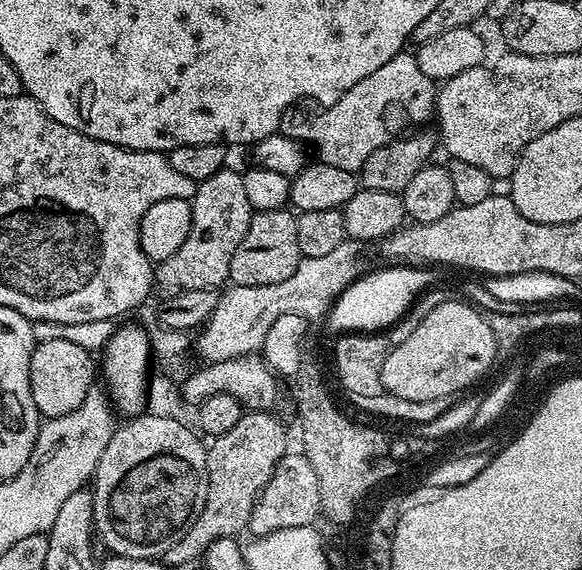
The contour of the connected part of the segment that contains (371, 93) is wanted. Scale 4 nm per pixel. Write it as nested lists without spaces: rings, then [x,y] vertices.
[[[405,50],[390,58],[386,66],[374,70],[374,74],[362,78],[358,86],[350,86],[338,102],[327,105],[317,116],[292,116],[291,111],[283,112],[278,132],[311,149],[319,163],[359,173],[362,162],[366,162],[374,150],[433,119],[434,105],[428,101],[428,87],[433,83],[422,74],[415,55]]]

